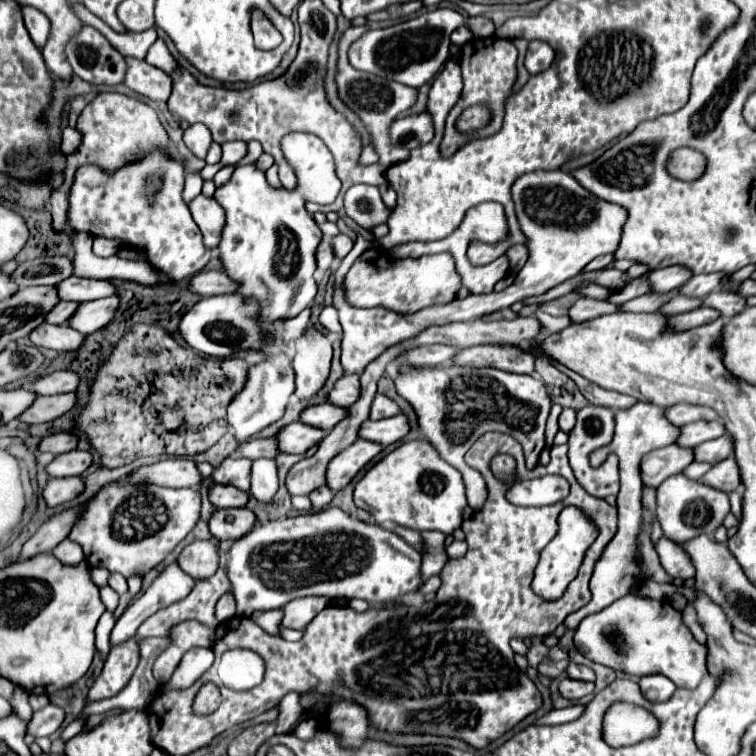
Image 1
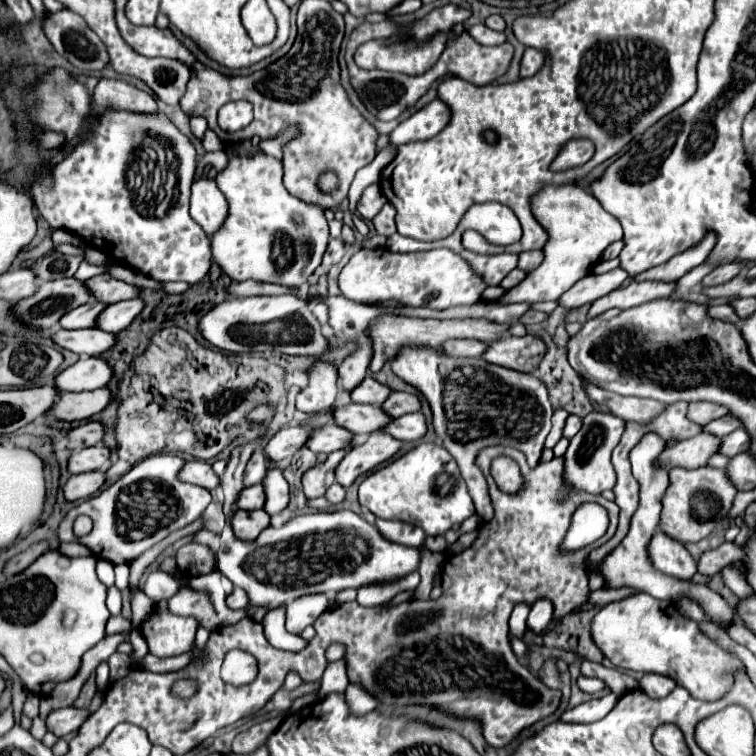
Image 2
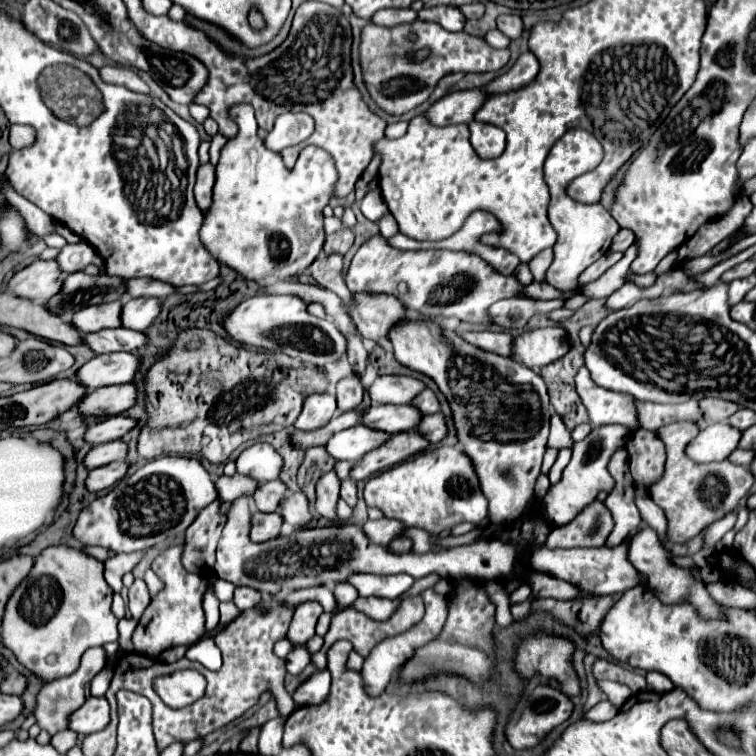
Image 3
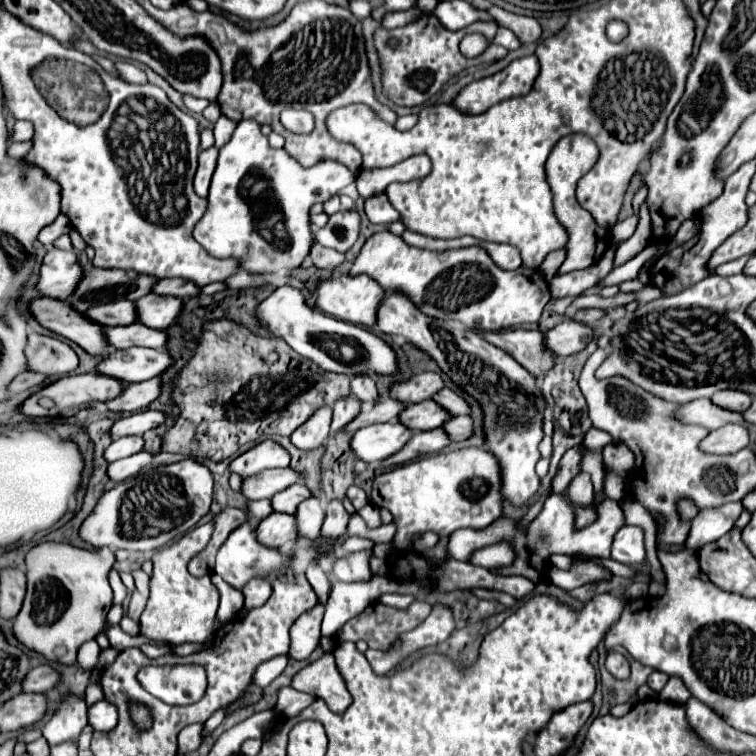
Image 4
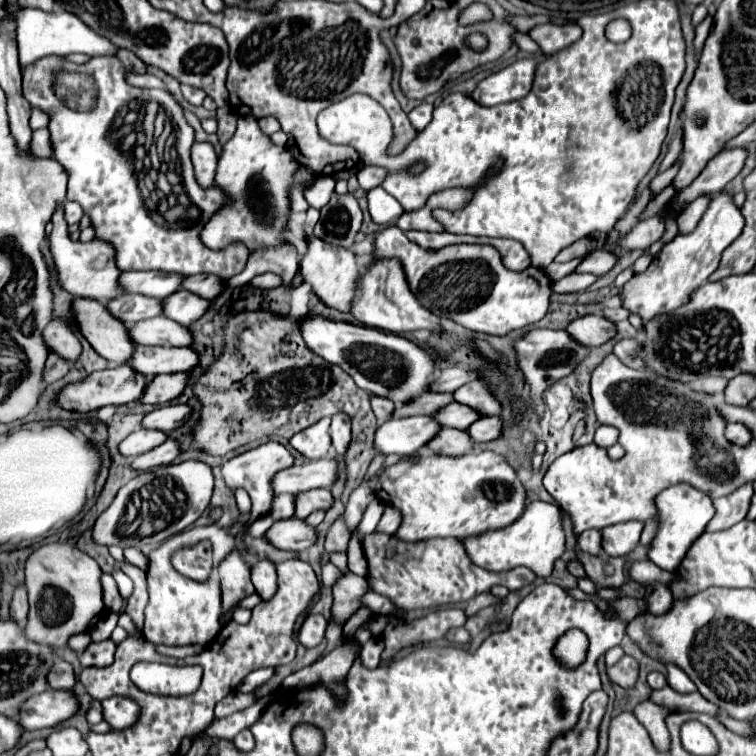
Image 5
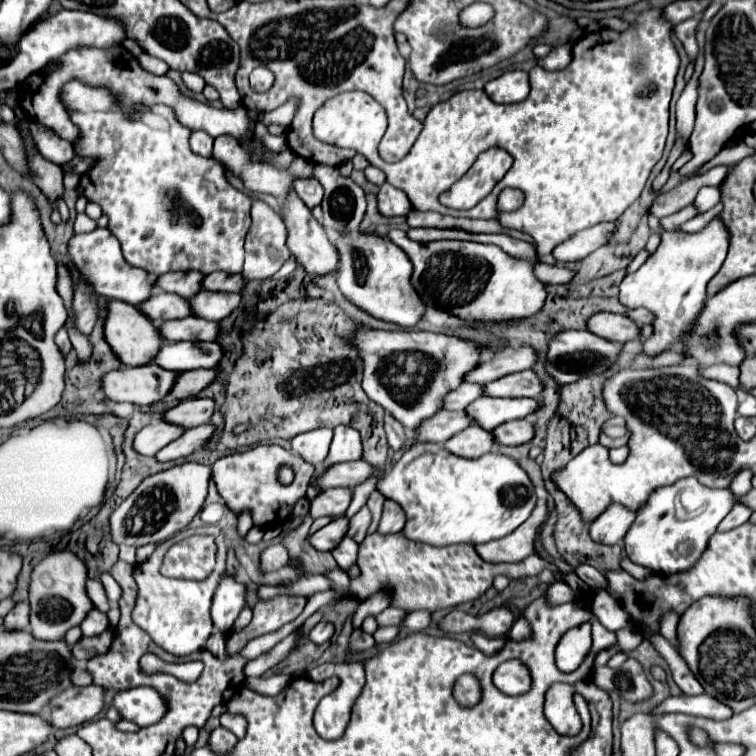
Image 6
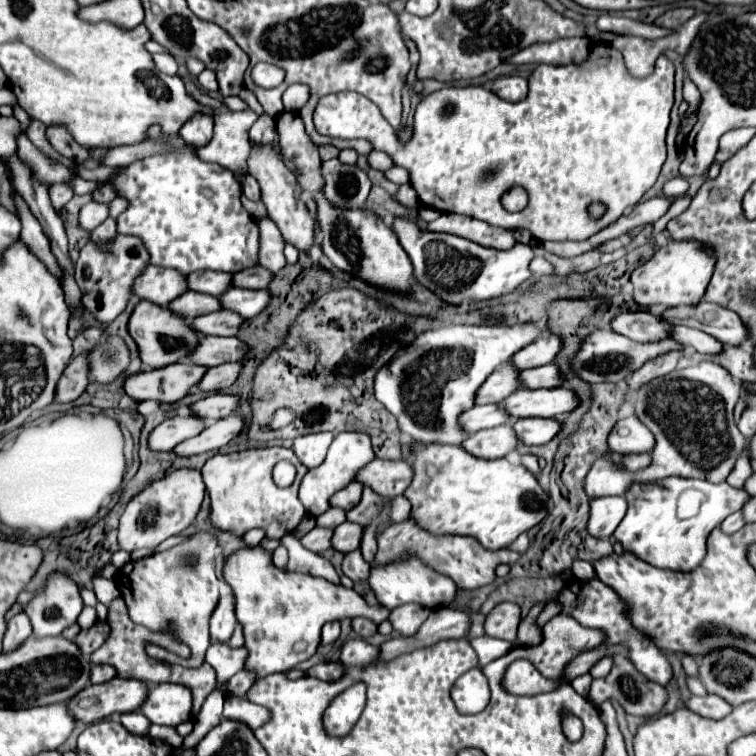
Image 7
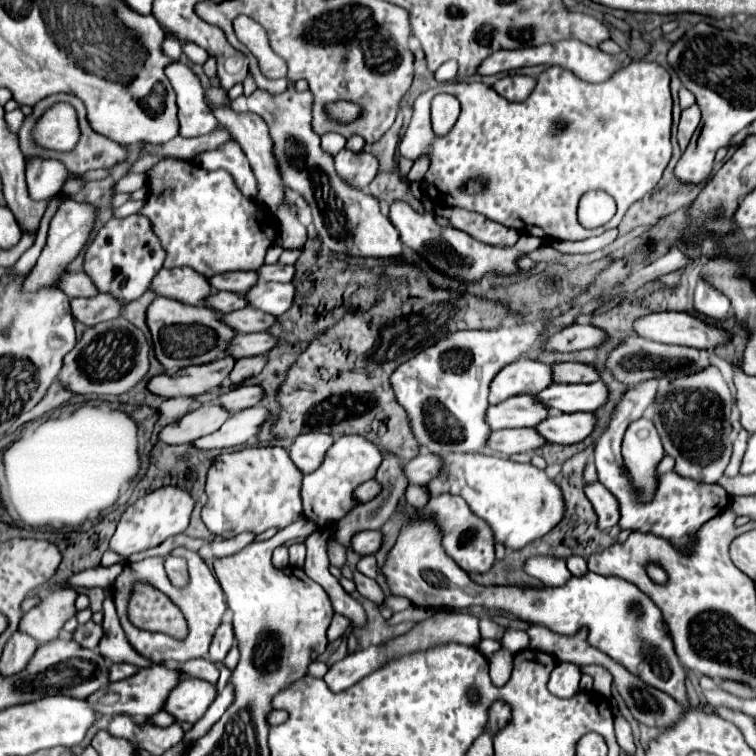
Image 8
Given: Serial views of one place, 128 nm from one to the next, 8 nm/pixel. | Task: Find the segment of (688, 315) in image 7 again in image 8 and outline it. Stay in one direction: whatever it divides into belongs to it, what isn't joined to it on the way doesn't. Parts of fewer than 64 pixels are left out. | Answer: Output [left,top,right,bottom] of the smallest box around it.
[694,280,732,322]

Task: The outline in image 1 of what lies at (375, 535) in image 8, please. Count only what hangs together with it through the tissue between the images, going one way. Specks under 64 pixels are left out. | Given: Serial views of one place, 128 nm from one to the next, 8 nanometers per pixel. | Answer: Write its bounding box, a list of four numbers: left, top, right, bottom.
[210,508,256,542]

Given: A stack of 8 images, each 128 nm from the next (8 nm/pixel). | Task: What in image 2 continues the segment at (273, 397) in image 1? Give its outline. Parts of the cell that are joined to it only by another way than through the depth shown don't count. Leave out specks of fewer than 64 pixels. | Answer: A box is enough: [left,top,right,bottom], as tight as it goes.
[218,406,422,608]

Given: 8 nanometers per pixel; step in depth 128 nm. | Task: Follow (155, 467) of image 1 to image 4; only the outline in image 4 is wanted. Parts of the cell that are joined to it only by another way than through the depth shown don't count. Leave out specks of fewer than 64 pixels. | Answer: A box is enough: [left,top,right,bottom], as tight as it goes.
[242,468,304,500]

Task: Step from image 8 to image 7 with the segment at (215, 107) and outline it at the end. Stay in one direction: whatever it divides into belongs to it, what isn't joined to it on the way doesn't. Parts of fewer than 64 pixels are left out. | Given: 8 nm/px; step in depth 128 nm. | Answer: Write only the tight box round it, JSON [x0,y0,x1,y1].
[248,144,316,250]

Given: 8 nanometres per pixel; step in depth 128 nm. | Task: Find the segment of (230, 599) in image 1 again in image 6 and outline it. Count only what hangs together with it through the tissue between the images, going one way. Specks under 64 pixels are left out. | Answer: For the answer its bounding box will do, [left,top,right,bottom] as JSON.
[262,542,288,572]

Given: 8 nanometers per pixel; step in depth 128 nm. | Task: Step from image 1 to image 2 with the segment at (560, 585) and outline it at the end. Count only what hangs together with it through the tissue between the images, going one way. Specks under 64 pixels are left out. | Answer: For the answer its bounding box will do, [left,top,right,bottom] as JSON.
[564,506,608,550]

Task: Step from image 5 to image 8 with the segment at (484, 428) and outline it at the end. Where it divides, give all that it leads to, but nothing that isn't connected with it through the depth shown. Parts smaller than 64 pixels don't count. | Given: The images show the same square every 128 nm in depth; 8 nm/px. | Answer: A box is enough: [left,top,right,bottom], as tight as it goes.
[536,412,598,444]

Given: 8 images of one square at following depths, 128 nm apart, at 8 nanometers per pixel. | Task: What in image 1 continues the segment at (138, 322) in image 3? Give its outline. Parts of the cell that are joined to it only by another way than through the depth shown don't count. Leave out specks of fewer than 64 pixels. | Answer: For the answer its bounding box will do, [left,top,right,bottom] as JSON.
[68,296,120,334]

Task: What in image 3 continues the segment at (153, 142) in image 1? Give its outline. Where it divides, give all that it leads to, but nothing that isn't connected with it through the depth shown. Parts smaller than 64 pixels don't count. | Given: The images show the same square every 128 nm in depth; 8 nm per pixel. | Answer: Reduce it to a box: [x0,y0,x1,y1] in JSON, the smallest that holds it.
[100,66,150,94]

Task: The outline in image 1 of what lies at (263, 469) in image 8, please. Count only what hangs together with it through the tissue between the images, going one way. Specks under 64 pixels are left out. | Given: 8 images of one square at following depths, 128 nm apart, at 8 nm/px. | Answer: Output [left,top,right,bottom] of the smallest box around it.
[214,458,252,490]

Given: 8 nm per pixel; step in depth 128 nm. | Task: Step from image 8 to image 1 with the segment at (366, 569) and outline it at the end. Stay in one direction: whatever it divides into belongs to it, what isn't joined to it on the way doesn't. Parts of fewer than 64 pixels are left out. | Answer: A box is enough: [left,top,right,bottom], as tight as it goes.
[310,486,334,510]

